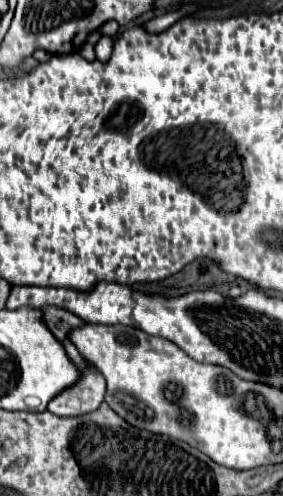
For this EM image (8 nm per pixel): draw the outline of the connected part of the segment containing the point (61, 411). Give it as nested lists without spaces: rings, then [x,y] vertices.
[[[64,340],[62,346],[64,346],[68,358],[78,368],[80,378],[76,384],[68,386],[58,396],[54,396],[48,404],[48,410],[56,416],[82,416],[82,414],[94,412],[104,402],[106,380],[98,370],[94,370],[94,366],[86,364],[86,360],[74,348],[72,342]]]

